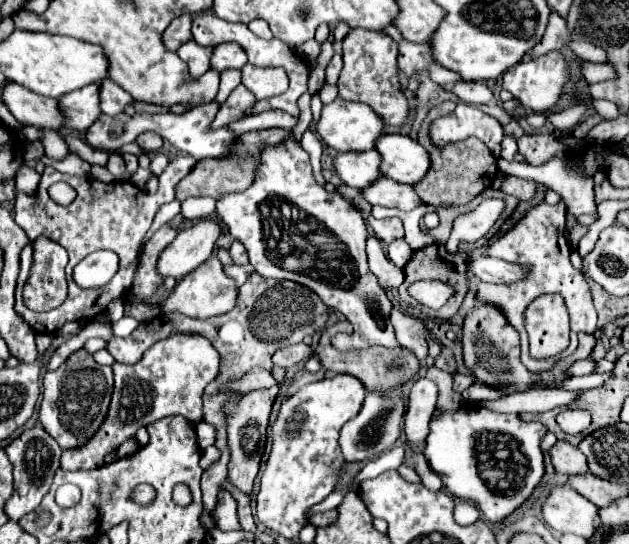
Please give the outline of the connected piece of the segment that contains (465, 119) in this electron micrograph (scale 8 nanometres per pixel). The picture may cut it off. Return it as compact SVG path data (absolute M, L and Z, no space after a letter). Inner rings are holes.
M458 102L452 116L444 116L432 123L429 135L433 145L438 148L474 136L482 140L494 156L498 156L504 130L496 118L484 114L476 106Z

